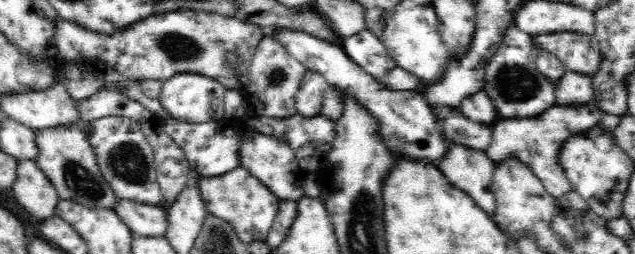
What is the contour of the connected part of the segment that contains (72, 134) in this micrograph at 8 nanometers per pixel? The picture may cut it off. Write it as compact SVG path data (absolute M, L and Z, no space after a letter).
M82 123L42 128L35 133L38 146L36 165L56 187L56 192L61 199L76 201L92 208L113 209L118 204L118 197L115 196L108 181L100 174L96 153L88 143Z

